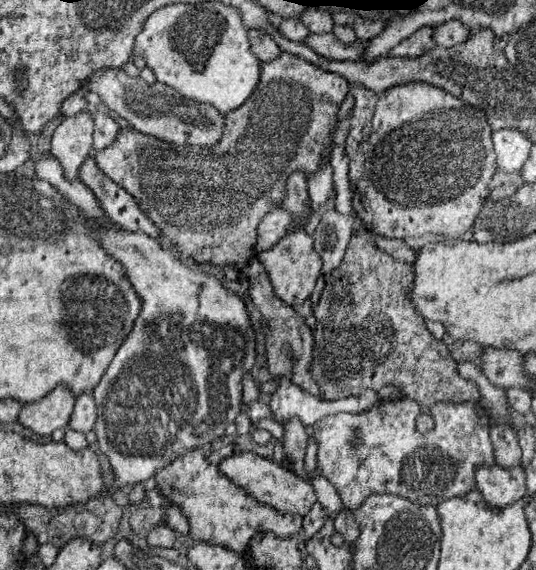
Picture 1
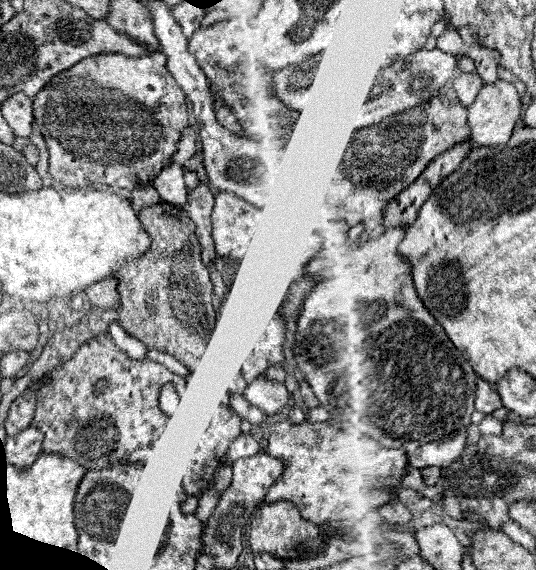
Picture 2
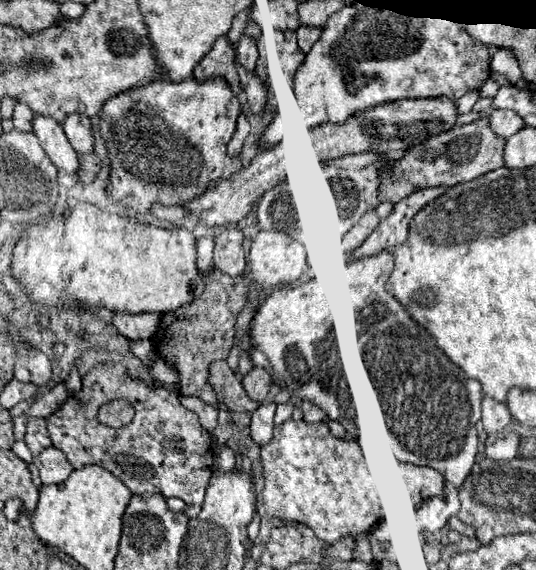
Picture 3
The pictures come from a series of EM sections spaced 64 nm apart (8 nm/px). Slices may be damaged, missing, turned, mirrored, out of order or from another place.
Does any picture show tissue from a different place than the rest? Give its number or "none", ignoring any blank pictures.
none

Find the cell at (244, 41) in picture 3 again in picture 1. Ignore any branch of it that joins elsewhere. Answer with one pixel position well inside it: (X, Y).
(342, 34)

